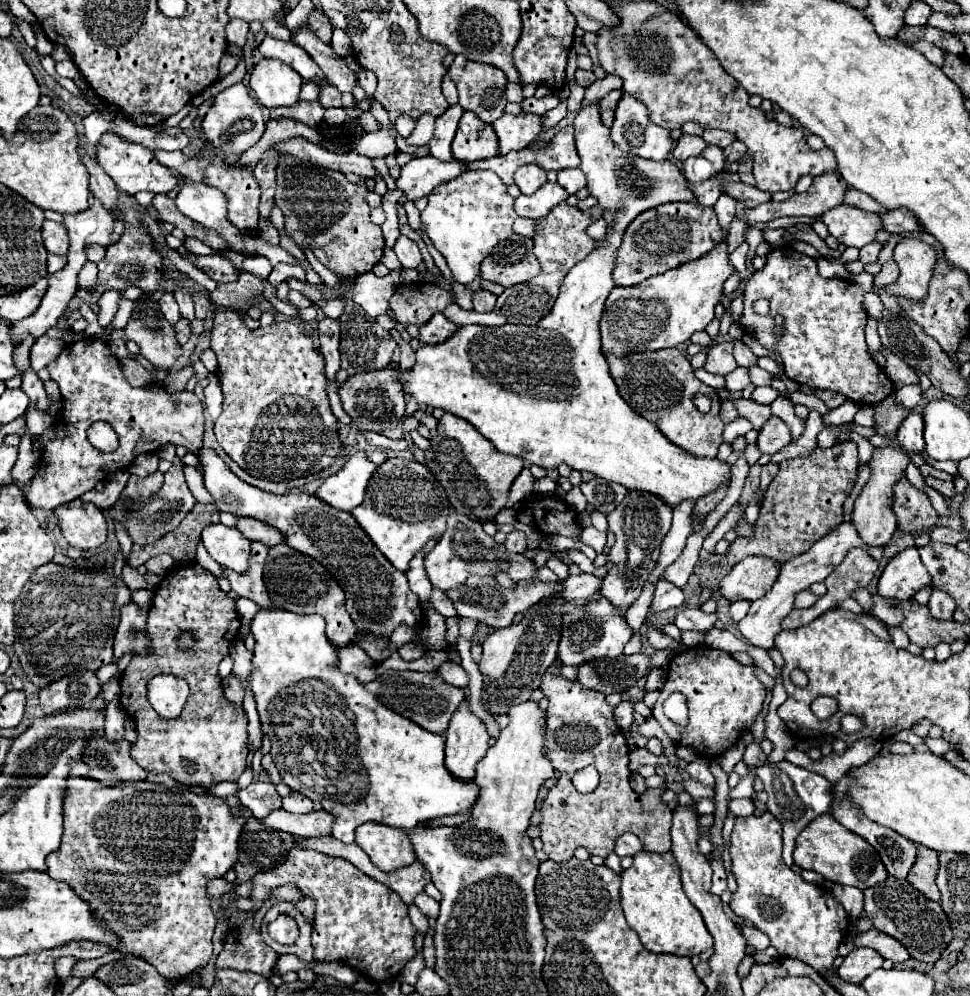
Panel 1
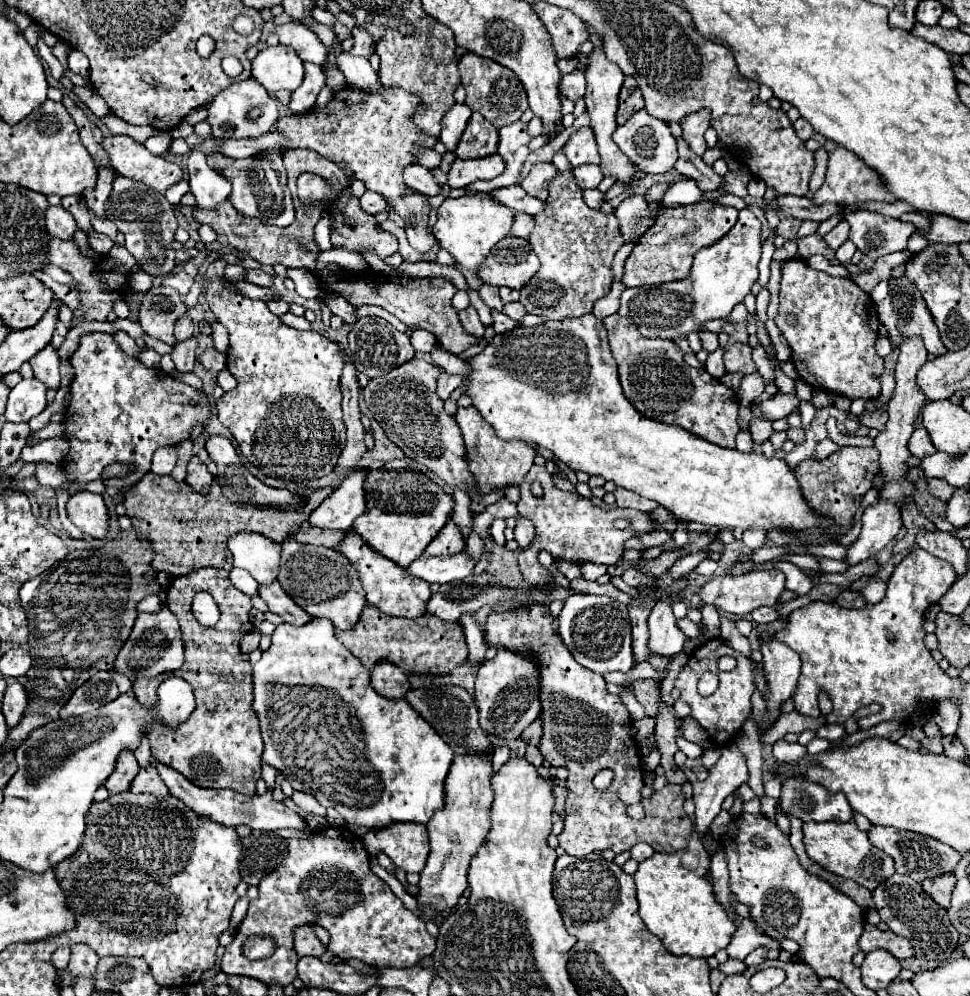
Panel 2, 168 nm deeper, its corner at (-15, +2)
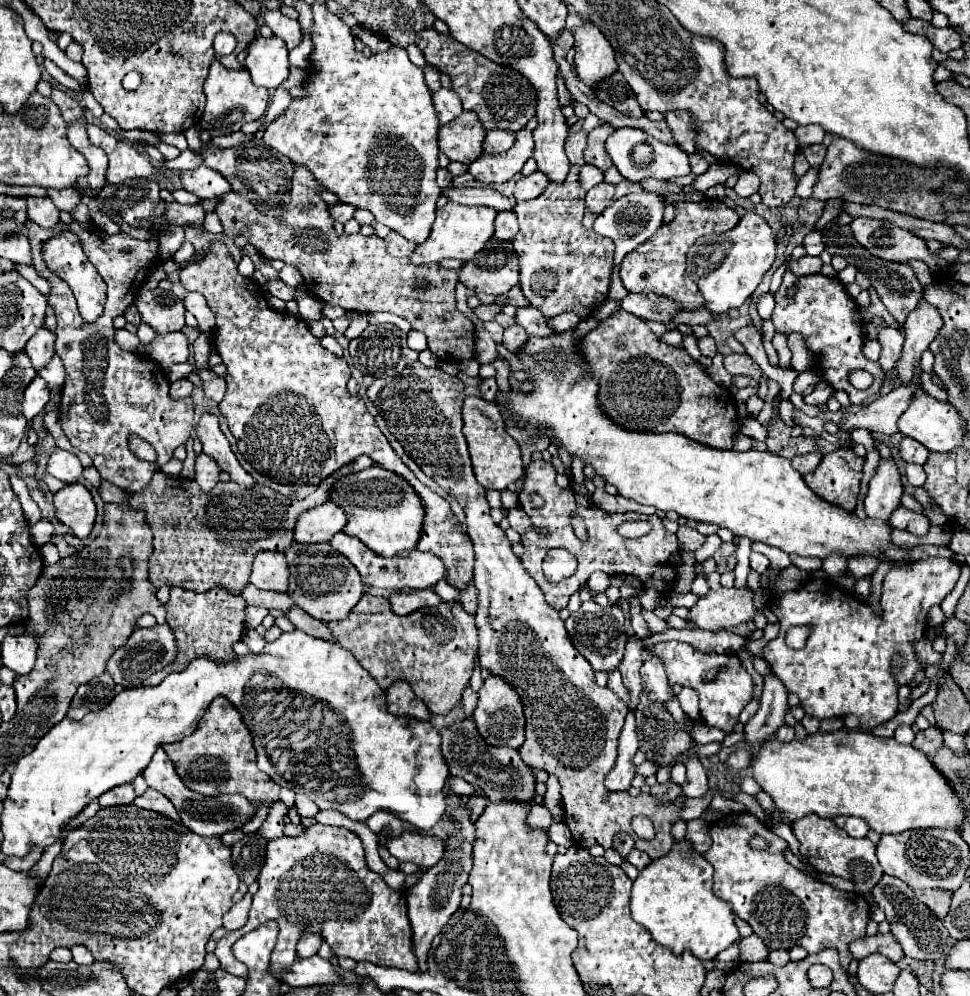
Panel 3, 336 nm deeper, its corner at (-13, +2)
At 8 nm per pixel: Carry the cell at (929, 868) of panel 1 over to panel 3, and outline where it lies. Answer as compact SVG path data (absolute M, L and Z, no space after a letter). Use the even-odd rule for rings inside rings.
M929 889L929 891L917 891L915 893L939 919L943 919L949 911L949 903L951 903L951 891L945 889Z

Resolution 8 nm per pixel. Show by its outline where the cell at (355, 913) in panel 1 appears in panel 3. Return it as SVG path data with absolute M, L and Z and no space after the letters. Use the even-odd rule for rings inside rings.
M315 823L299 837L283 835L269 841L267 861L257 881L259 891L253 895L247 923L227 933L215 947L215 957L227 973L247 977L247 967L233 957L231 945L253 931L257 923L269 919L279 923L279 939L269 963L269 975L275 979L281 979L281 973L291 967L297 958L297 939L307 933L323 935L337 957L419 971L419 961L413 953L413 931L407 919L405 893L387 887L381 875L367 869L361 839L349 829Z

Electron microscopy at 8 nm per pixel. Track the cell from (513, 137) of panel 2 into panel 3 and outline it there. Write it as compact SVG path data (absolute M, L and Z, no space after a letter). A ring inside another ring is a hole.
M501 129L501 131L489 131L489 133L485 135L485 141L483 141L483 149L485 149L485 153L495 155L495 153L509 151L509 149L513 147L515 135L517 135L517 133L513 133L513 131L505 131L505 129Z

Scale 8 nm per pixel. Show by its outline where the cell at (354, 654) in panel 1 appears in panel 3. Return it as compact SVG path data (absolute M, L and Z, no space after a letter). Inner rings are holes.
M397 681L387 689L387 709L393 715L409 715L421 721L429 719L427 705L413 695L413 689L405 681Z

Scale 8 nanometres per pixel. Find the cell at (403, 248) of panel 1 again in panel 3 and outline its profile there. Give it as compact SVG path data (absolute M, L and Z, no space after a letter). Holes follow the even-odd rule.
M313 3L311 5L313 9L313 53L311 53L311 61L315 63L315 73L311 73L311 77L305 81L309 93L305 97L299 97L299 99L293 99L293 103L289 105L289 109L279 115L263 133L263 139L269 147L273 147L275 151L287 155L293 163L301 163L301 165L307 165L313 175L331 191L331 193L337 193L339 199L343 203L351 203L355 207L361 207L361 209L369 209L375 219L383 225L387 225L389 229L401 233L403 237L407 237L409 241L413 241L415 245L421 245L425 243L425 239L429 237L431 233L431 227L433 227L433 221L435 221L435 203L437 203L437 197L441 195L441 187L435 183L435 171L439 167L439 161L437 161L437 153L439 153L439 147L437 147L437 133L439 133L439 123L437 123L437 115L435 115L435 109L433 109L433 101L431 101L431 91L427 89L425 85L425 79L423 79L423 71L421 67L415 67L411 61L409 61L409 55L405 49L397 49L397 47L391 47L391 51L387 53L381 53L381 55L371 55L371 57L363 57L361 53L355 51L353 47L353 37L351 37L351 29L337 17L333 15L325 5L321 3Z

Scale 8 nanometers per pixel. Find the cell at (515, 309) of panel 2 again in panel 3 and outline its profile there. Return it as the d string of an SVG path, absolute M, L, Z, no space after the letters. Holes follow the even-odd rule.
M521 307L515 313L515 321L529 333L529 335L549 335L551 329L547 329L545 325L545 317L541 315L541 311L533 309L533 307Z

